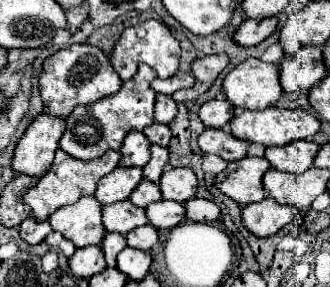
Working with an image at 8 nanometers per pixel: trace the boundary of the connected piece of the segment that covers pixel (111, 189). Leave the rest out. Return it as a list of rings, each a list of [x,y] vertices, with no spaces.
[[[116,166],[108,176],[104,176],[98,182],[98,190],[94,196],[100,204],[114,204],[126,200],[132,194],[132,190],[140,184],[140,180],[142,180],[142,168]]]

